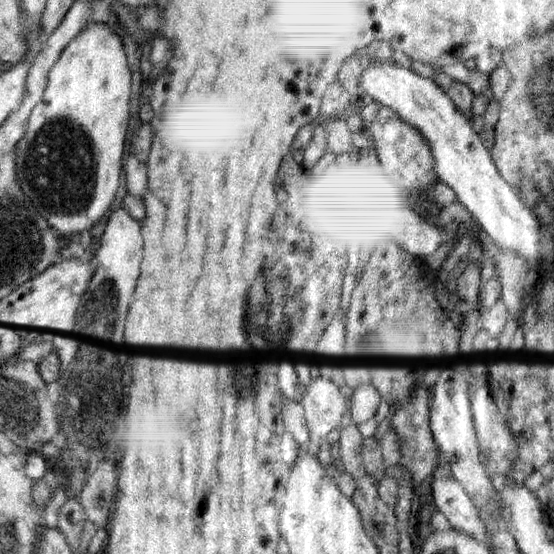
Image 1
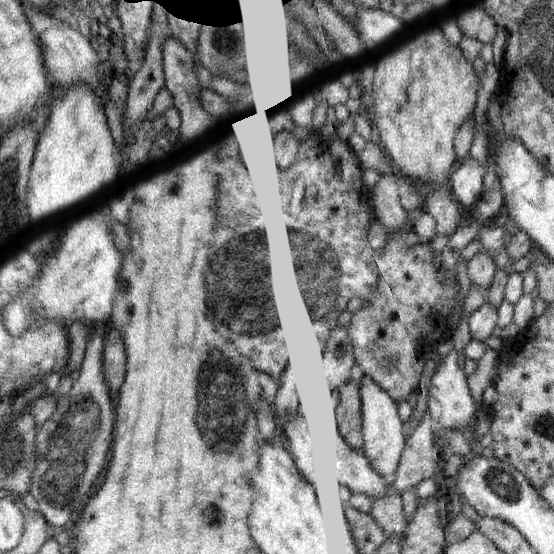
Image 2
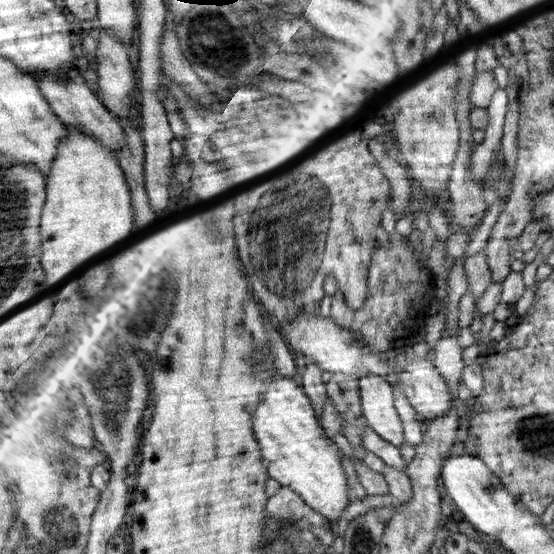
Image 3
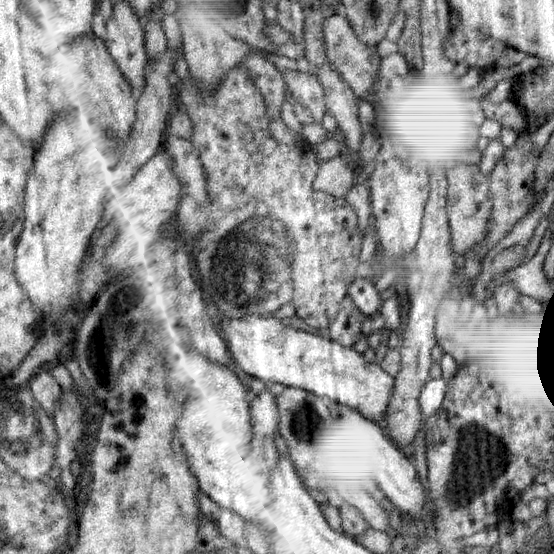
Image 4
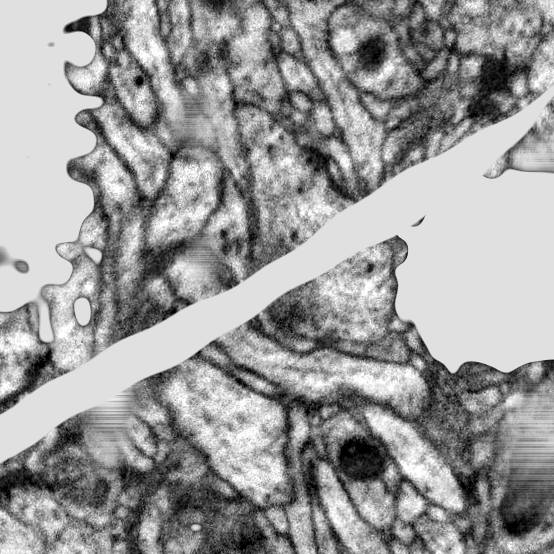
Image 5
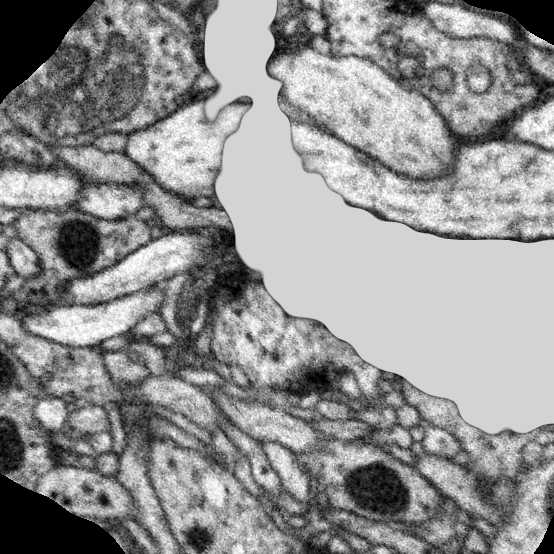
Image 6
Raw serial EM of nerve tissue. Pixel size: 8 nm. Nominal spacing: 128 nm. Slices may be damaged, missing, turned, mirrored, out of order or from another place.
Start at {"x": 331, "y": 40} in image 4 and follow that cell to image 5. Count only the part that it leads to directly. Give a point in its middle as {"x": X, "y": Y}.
{"x": 365, "y": 46}

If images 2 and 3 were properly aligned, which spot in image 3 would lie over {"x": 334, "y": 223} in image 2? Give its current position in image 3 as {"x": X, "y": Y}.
{"x": 332, "y": 162}

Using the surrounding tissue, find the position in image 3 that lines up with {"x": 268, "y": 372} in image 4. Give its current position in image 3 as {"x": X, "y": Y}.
{"x": 313, "y": 360}

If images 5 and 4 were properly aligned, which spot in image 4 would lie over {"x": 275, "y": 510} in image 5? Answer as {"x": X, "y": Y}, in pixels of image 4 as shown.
{"x": 227, "y": 496}

